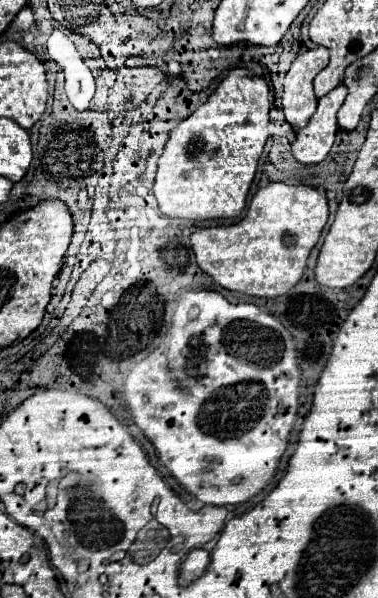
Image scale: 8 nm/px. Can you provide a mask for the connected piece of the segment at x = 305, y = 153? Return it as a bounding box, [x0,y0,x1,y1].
[291,84,347,164]

